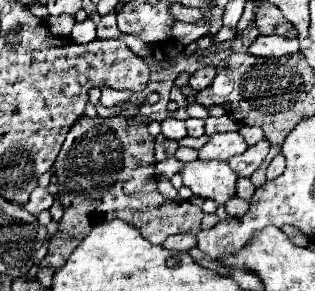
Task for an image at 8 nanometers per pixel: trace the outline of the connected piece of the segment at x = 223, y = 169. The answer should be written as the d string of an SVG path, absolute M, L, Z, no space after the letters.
M193 160L183 162L179 170L183 184L193 190L195 196L213 198L217 204L225 204L235 194L237 174L227 162L219 160Z

